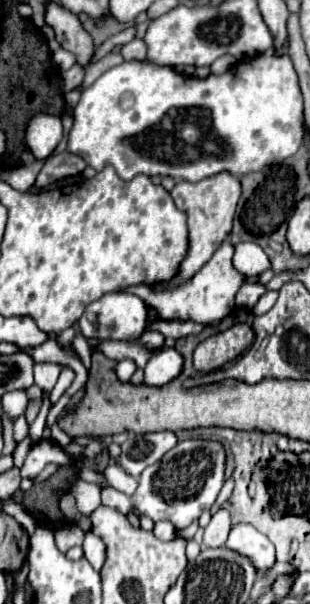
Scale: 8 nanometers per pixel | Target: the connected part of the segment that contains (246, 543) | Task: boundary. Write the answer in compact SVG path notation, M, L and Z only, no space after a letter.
M238 523L232 527L226 547L250 557L254 565L262 565L262 571L268 569L268 565L274 565L274 545L266 535L248 523Z

